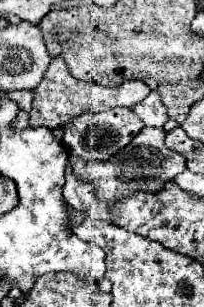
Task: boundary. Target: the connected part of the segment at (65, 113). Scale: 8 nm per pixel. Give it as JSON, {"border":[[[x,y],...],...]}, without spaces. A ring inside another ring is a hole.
{"border":[[[52,59],[42,83],[38,87],[34,87],[32,93],[34,93],[34,99],[32,99],[32,111],[30,111],[30,125],[58,129],[86,111],[100,113],[100,111],[108,111],[114,107],[134,107],[136,103],[140,103],[142,99],[148,97],[150,89],[140,81],[124,81],[120,87],[102,87],[98,83],[76,81],[68,73],[64,61]]]}

